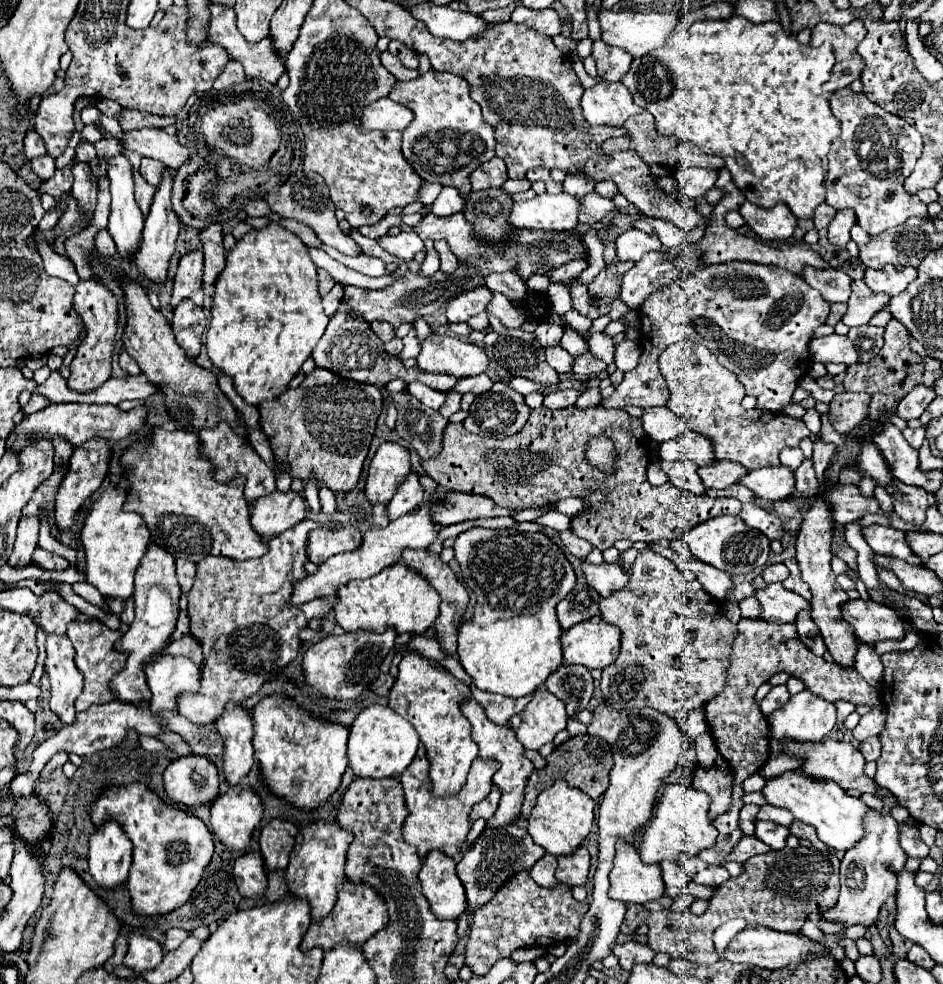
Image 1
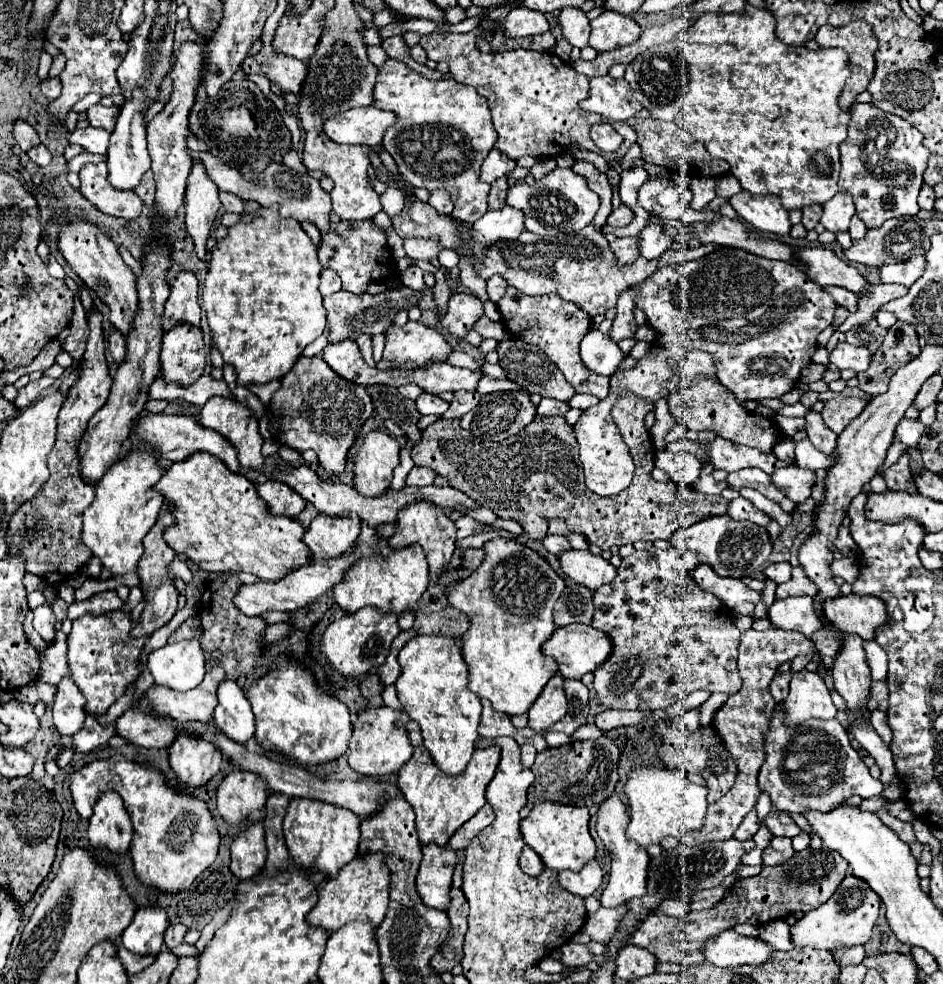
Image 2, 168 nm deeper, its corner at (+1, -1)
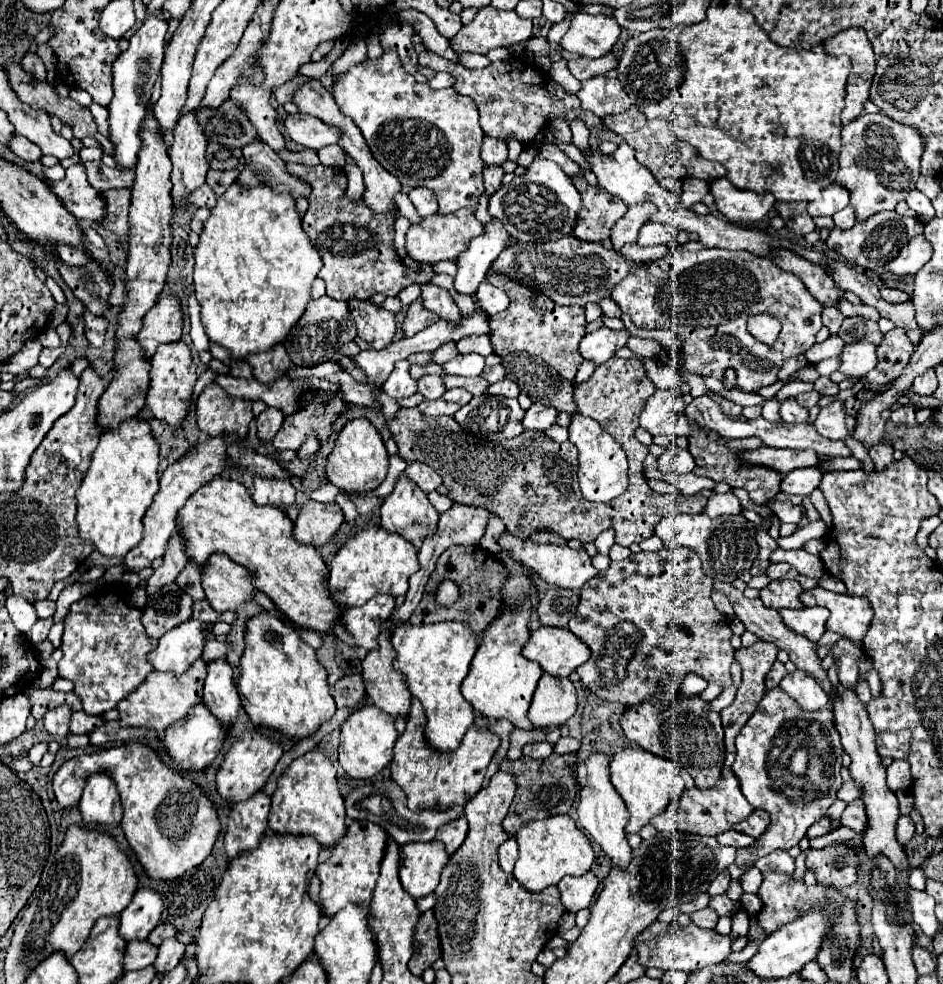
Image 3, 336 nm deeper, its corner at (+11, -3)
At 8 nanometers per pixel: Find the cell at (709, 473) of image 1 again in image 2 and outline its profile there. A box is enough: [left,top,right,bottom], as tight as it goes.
[726,467,796,513]

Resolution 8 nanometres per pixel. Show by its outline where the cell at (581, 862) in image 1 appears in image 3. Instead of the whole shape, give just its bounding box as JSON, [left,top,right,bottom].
[558,871,598,913]

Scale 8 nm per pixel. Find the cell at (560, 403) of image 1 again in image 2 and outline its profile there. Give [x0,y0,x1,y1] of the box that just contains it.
[538,399,570,415]

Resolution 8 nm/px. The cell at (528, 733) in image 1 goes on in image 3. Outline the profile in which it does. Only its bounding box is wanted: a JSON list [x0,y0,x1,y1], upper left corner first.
[528,673,576,727]

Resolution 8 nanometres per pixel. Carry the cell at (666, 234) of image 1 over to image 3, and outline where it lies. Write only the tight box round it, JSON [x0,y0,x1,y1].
[570,175,628,243]

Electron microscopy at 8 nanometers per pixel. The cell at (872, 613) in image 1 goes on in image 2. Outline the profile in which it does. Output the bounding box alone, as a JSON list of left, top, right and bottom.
[824,595,888,641]

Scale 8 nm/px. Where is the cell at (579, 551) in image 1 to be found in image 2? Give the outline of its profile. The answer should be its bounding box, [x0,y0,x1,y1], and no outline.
[544,535,572,555]

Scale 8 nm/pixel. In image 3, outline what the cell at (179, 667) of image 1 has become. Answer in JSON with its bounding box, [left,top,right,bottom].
[150,619,212,675]

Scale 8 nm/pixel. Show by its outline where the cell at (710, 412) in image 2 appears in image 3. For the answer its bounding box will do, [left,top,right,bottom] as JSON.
[640,389,694,437]

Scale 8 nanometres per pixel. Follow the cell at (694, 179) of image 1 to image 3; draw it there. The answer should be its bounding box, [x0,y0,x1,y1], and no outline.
[680,179,708,209]

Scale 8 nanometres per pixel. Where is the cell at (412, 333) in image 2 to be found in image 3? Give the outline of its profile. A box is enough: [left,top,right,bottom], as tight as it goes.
[348,299,396,349]

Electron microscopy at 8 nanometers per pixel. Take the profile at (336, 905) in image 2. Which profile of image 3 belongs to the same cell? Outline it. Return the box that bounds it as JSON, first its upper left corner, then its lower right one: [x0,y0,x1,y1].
[316,821,388,917]

